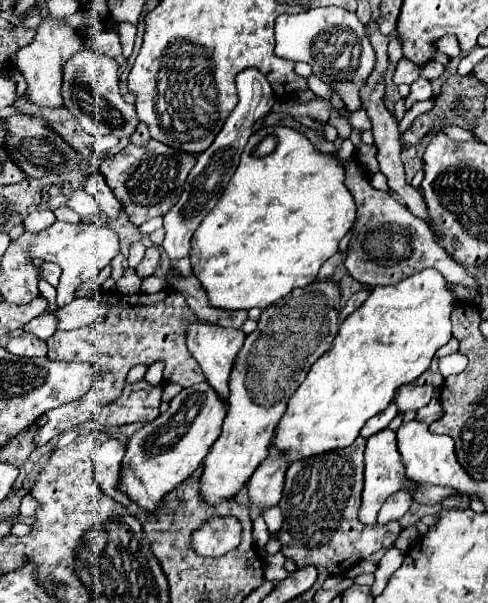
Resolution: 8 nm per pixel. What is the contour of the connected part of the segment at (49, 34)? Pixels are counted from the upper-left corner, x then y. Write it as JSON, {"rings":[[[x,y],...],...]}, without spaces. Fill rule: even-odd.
{"rings":[[[50,17],[38,29],[34,41],[16,53],[16,69],[26,79],[26,85],[28,85],[26,97],[30,103],[34,103],[38,107],[62,107],[64,105],[62,95],[60,95],[62,69],[64,69],[66,61],[70,59],[70,55],[74,55],[80,49],[80,45],[82,43],[78,41],[78,35],[72,27],[64,27],[62,19]]]}

